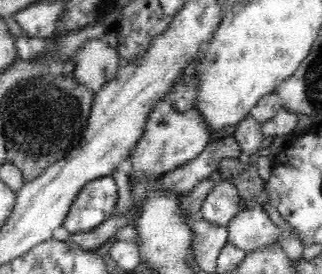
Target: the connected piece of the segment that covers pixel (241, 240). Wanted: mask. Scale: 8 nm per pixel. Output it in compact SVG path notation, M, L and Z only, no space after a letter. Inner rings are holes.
M256 206L254 210L246 208L244 212L236 214L226 228L230 234L228 244L244 252L272 244L282 234L282 230L270 220L268 212L262 206Z

